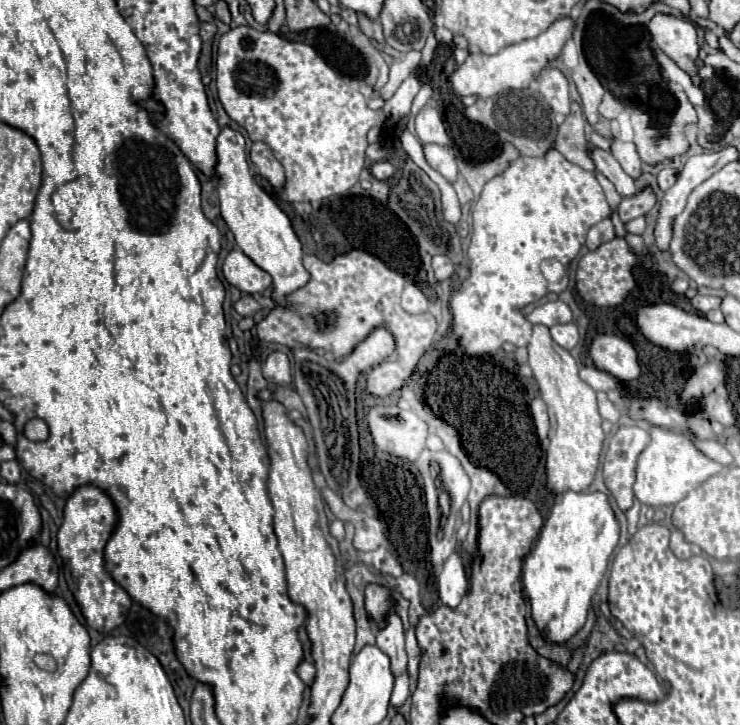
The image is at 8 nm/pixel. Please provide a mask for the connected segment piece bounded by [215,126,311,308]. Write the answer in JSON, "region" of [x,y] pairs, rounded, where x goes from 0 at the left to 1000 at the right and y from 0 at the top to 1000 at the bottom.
{"region":[[[304,174],[293,190],[293,265],[299,276],[299,298],[318,326],[320,339],[366,383],[366,414],[372,422],[388,422],[388,408],[418,389],[418,375],[409,367],[407,334],[399,326],[391,301],[372,276],[342,248],[331,215],[331,190]]]}

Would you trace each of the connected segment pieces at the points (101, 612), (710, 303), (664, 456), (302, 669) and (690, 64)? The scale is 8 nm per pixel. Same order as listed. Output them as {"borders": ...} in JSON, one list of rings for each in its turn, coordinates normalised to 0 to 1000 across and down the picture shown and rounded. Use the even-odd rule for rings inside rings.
{"borders":[[[[109,670],[88,692],[85,712],[88,712],[85,723],[77,735],[77,757],[88,781],[91,808],[99,817],[118,863],[139,874],[147,874],[153,866],[158,866],[169,855],[169,847],[177,839],[174,819],[139,783],[136,753],[145,750],[155,728],[155,720],[158,720],[155,695],[139,676],[128,670]]],[[[942,406],[942,408],[934,411],[934,422],[953,433],[958,428],[969,428],[974,422],[974,411],[969,411],[969,408],[945,408]]],[[[882,588],[880,610],[864,626],[864,634],[861,634],[855,679],[866,695],[874,695],[880,701],[907,698],[907,695],[915,695],[918,690],[923,690],[923,684],[928,684],[928,679],[939,676],[945,668],[950,668],[955,659],[972,654],[974,648],[977,648],[977,643],[958,634],[955,629],[950,629],[936,615],[936,610],[928,599]]],[[[409,913],[404,921],[401,921],[401,927],[404,927],[404,935],[415,943],[415,946],[420,946],[423,943],[423,938],[426,938],[426,919],[420,916],[420,913]]],[[[888,19],[877,30],[877,44],[882,50],[885,63],[904,77],[920,97],[926,97],[936,116],[945,121],[947,119],[947,105],[942,94],[942,80],[945,80],[945,61],[942,61],[942,41],[936,33],[923,30],[912,22],[901,19]]]]}

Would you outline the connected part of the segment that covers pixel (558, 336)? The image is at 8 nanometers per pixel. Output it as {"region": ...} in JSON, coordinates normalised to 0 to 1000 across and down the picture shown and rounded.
{"region":[[[774,444],[769,447],[750,447],[745,452],[745,466],[764,483],[772,483],[782,472],[782,458]]]}

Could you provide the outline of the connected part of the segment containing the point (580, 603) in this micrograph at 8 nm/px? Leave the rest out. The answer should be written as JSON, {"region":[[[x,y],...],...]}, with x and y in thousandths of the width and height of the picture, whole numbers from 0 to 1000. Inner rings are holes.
{"region":[[[769,676],[750,687],[728,745],[707,775],[707,811],[718,833],[723,863],[736,886],[764,888],[788,866],[801,819],[834,748],[836,720],[818,681]]]}

